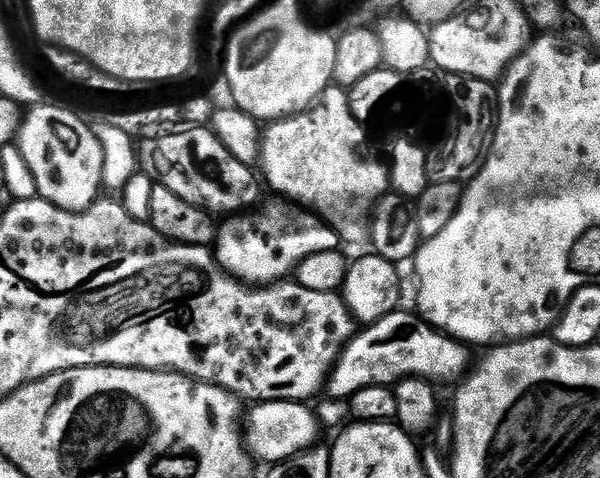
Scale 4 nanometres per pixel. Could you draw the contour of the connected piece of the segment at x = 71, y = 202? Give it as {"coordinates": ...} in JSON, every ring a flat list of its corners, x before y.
{"coordinates":[[46,105,32,106,26,112,19,128,17,146,21,157,25,157,25,165,33,172,39,190,38,198,47,199,51,203,66,211,83,211,90,203,100,198,102,179,103,149,101,141,92,131,92,124,74,115,67,107,45,107]]}

